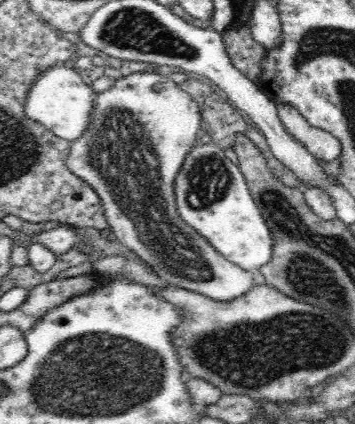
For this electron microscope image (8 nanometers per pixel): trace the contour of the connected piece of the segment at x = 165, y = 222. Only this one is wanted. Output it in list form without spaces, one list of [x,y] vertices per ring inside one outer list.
[[[130,73],[115,80],[111,88],[96,94],[90,124],[79,139],[70,142],[65,167],[81,177],[99,195],[108,227],[123,246],[137,253],[169,286],[198,292],[227,302],[243,296],[253,286],[253,272],[229,262],[205,237],[189,227],[177,213],[173,180],[196,140],[202,134],[200,109],[192,97],[173,80],[159,73]]]

